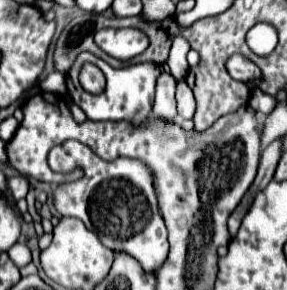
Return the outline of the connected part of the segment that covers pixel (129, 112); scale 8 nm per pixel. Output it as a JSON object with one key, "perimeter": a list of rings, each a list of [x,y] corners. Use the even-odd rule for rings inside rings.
{"perimeter":[[[82,52],[74,66],[70,68],[68,72],[68,80],[70,80],[70,94],[72,94],[72,100],[86,112],[86,116],[90,120],[128,120],[132,124],[140,124],[148,118],[150,110],[152,110],[152,104],[154,104],[154,90],[156,90],[156,80],[152,74],[140,74],[138,76],[138,66],[154,66],[152,62],[140,62],[140,64],[132,64],[132,66],[126,66],[126,68],[112,68],[110,64],[106,64],[104,60],[96,58],[94,54],[90,52]],[[84,62],[92,62],[96,64],[104,76],[106,76],[106,90],[98,96],[94,94],[88,94],[88,92],[80,92],[82,88],[78,86],[78,72],[82,68]]]}

